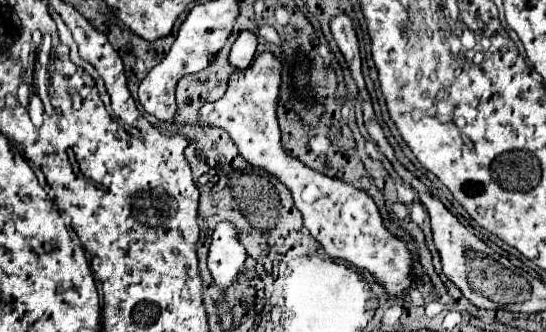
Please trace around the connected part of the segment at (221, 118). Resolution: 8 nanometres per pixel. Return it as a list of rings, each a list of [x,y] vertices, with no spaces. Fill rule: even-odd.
[[[265,51],[247,69],[231,73],[227,93],[219,101],[205,103],[199,109],[197,125],[223,127],[251,167],[263,169],[281,181],[291,191],[297,209],[303,213],[305,227],[331,259],[343,259],[369,271],[387,295],[405,297],[413,285],[413,255],[409,247],[389,232],[375,201],[365,191],[317,173],[285,151],[275,115],[279,85],[281,63],[273,53]]]

